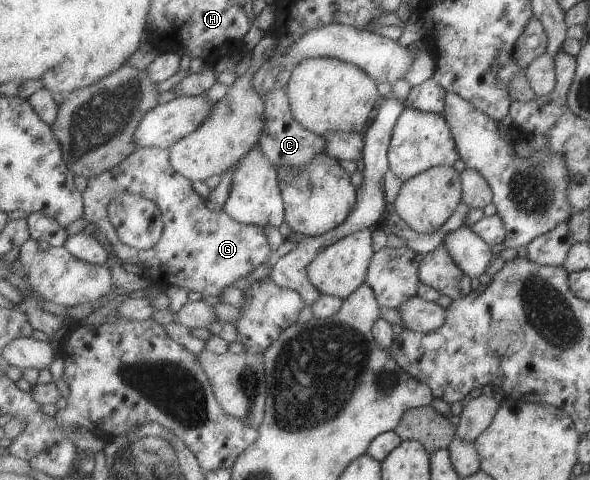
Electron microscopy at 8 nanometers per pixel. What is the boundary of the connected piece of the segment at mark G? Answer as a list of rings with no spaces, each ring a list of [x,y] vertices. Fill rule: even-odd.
[[[140,147],[116,168],[89,180],[88,188],[83,192],[84,217],[98,226],[96,228],[104,230],[122,262],[137,264],[143,271],[162,268],[161,287],[174,285],[186,291],[198,291],[203,296],[220,296],[224,288],[234,284],[238,278],[249,278],[260,264],[270,262],[272,247],[263,226],[240,222],[224,210],[214,212],[207,205],[209,197],[198,194],[190,181],[172,166],[171,149]],[[126,191],[153,200],[163,212],[165,229],[162,238],[150,250],[128,250],[128,245],[124,246],[112,228],[108,206]]]

